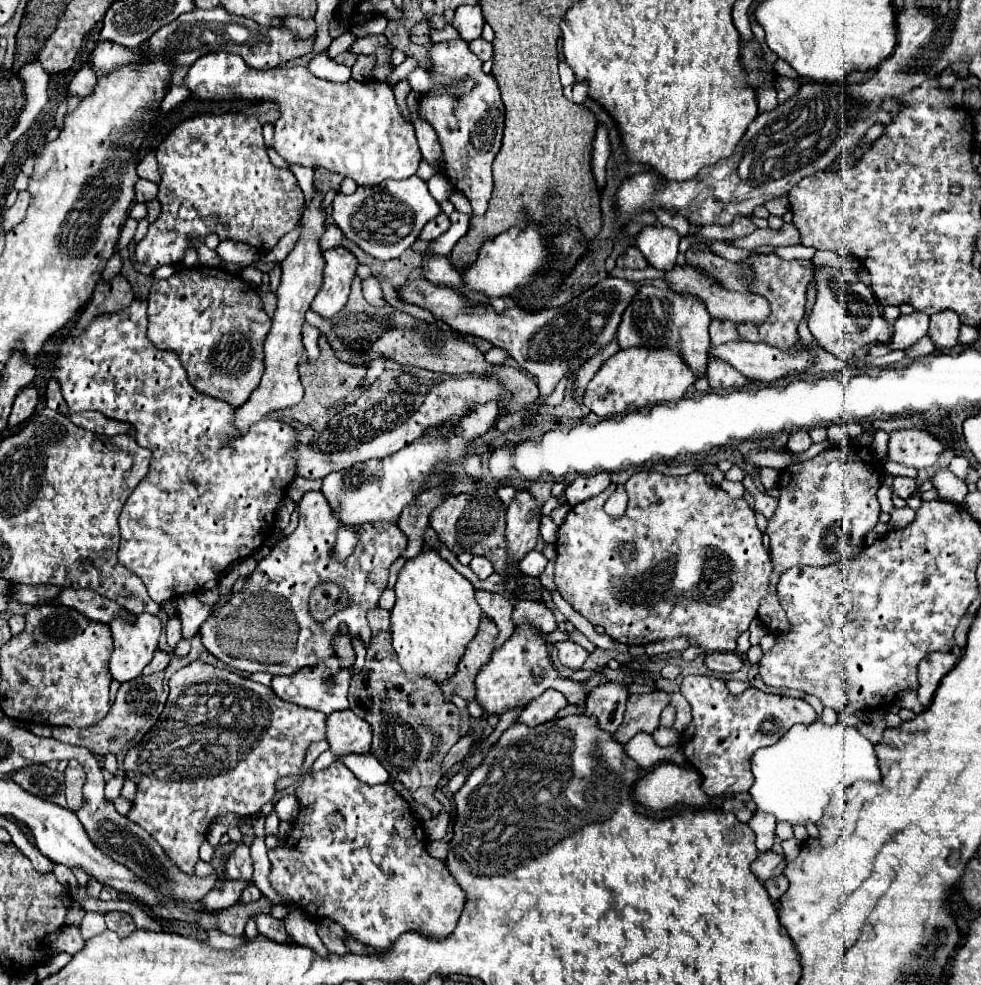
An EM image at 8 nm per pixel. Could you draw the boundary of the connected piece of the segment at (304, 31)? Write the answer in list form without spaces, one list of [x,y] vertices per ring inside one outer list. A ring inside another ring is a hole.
[[[312,15],[312,17],[308,17],[308,19],[288,17],[288,19],[284,19],[282,27],[288,27],[290,31],[296,31],[298,35],[308,37],[308,35],[312,35],[312,31],[316,31],[316,21],[314,21],[314,15]]]

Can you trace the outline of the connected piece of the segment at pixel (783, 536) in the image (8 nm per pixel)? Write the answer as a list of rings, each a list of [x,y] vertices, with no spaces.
[[[846,443],[846,445],[832,447],[832,449],[824,449],[816,457],[792,463],[780,471],[778,509],[774,517],[768,521],[768,529],[766,529],[770,537],[770,557],[772,557],[774,569],[770,575],[768,595],[760,601],[760,607],[758,607],[758,619],[766,625],[766,629],[772,635],[778,637],[780,633],[786,633],[790,627],[786,613],[780,607],[780,601],[776,595],[776,583],[780,575],[796,565],[818,565],[818,567],[832,565],[832,563],[838,563],[840,559],[854,557],[858,551],[862,551],[864,547],[862,539],[866,537],[866,533],[870,533],[876,527],[878,517],[880,517],[876,491],[882,483],[882,477],[884,477],[884,463],[874,455],[870,447],[862,447],[856,443]]]

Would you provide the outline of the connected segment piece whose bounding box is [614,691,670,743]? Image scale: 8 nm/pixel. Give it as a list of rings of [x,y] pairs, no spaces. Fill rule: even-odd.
[[[654,691],[648,695],[630,695],[624,721],[614,733],[618,743],[628,743],[636,733],[654,733],[660,727],[660,713],[670,703],[670,693]]]

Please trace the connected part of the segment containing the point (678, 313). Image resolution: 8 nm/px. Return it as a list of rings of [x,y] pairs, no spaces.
[[[642,285],[622,315],[622,321],[618,327],[618,343],[622,349],[670,347],[678,351],[684,357],[684,361],[702,377],[706,371],[704,367],[706,367],[706,357],[710,349],[708,325],[710,325],[710,315],[702,301],[672,293],[672,291],[664,291],[652,285]]]

